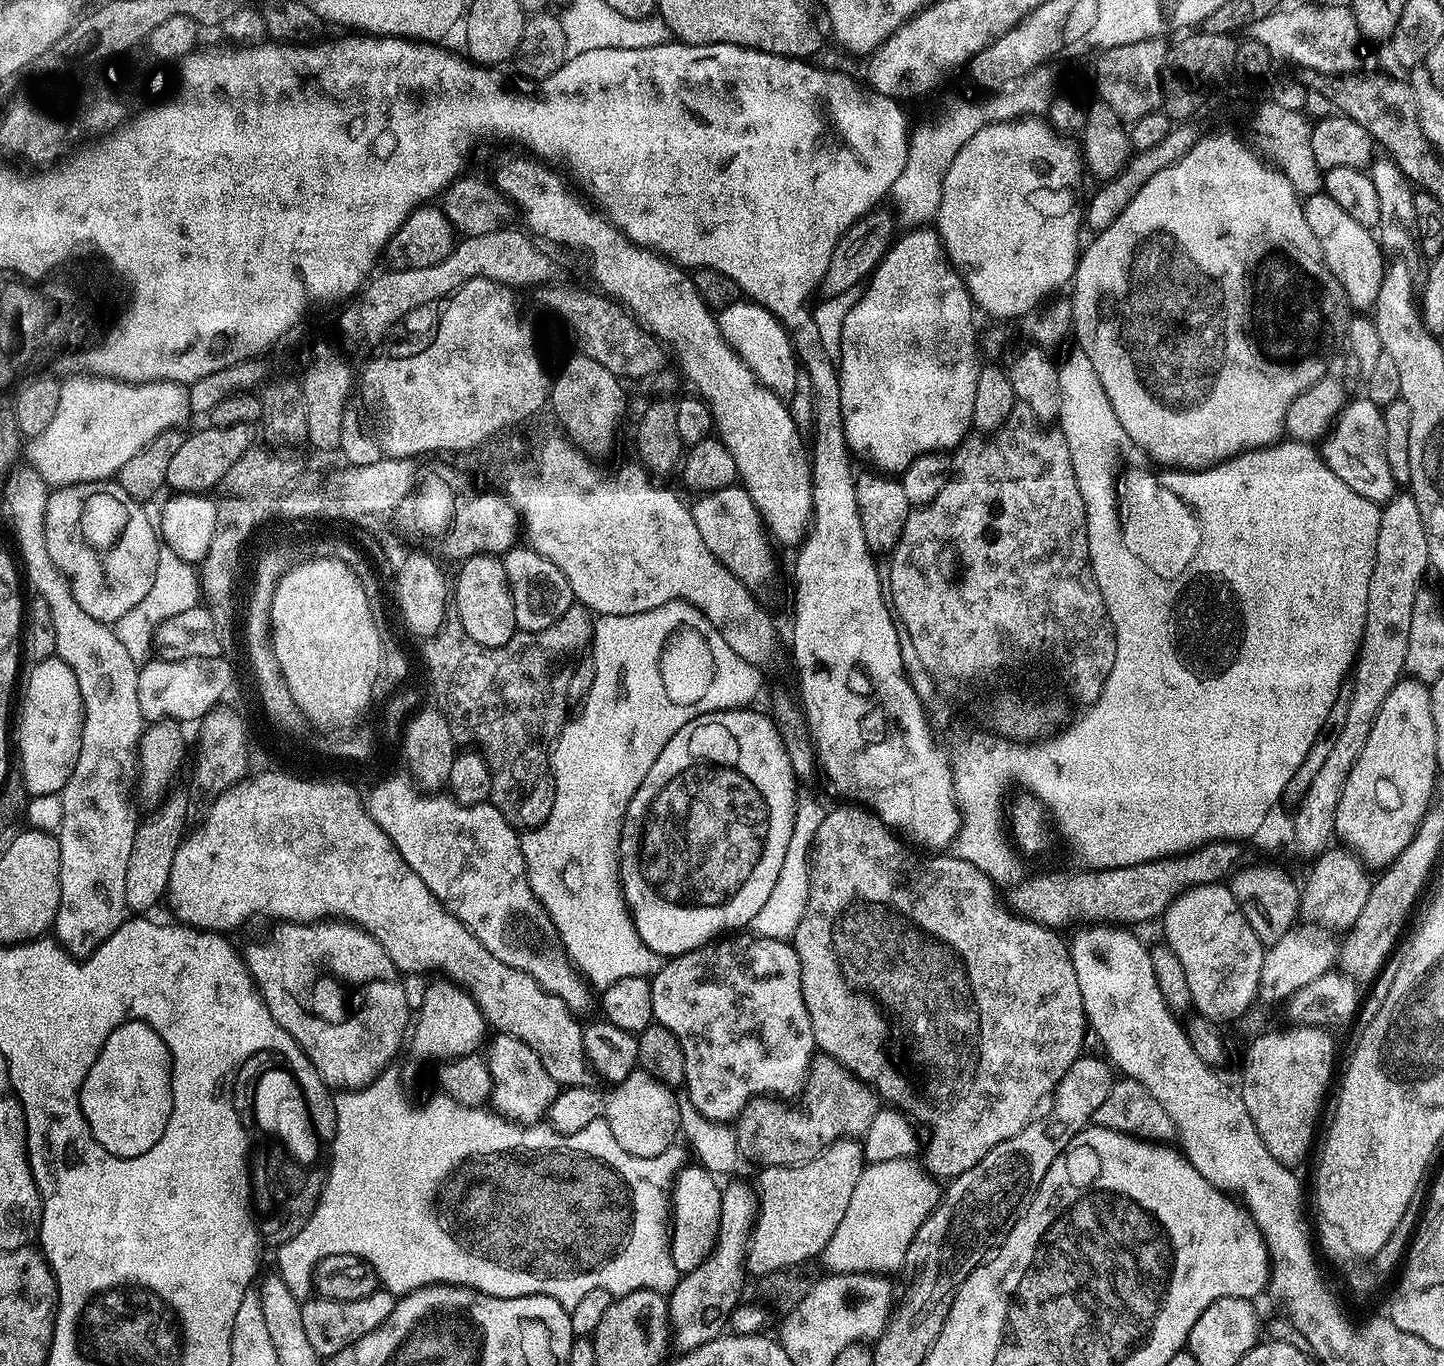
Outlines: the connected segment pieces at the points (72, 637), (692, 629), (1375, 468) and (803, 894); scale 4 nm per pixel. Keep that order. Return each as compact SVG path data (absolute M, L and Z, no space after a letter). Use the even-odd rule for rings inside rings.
M13 467L3 481L4 508L20 547L18 560L27 587L29 584L31 591L50 606L56 655L74 670L84 703L78 762L58 796L58 807L62 810L58 831L60 897L54 925L58 943L71 956L83 958L98 950L130 916L126 902L126 866L130 866L130 850L134 850L138 823L136 808L132 805L132 788L134 792L140 735L146 727L138 706L140 668L138 662L130 658L130 650L118 642L115 631L98 618L90 618L90 614L78 606L70 582L62 570L58 570L54 558L50 558L50 550L46 550L46 502L50 489L38 470L23 467Z
M672 600L669 604L658 606L649 612L634 614L633 616L596 616L592 626L592 642L590 657L592 656L592 685L584 696L584 705L580 713L573 715L565 723L560 737L550 749L550 763L552 766L552 778L556 785L556 797L554 806L546 818L544 824L537 828L527 829L521 835L522 858L528 871L530 890L536 895L536 901L544 908L544 913L555 931L558 933L558 944L566 953L567 959L578 969L579 975L593 989L603 990L618 982L618 978L630 978L631 976L653 977L660 969L662 957L654 950L647 948L636 932L632 924L632 915L626 911L624 897L620 890L620 831L624 825L624 815L630 806L630 798L638 794L638 786L642 786L642 778L650 774L650 766L654 766L658 754L662 754L662 746L682 730L682 726L689 724L694 718L698 718L707 712L725 712L731 708L747 708L753 702L752 699L760 692L760 671L757 665L746 662L746 658L738 658L726 642L722 642L722 634L706 619L696 608L685 603L684 600Z
M1352 398L1345 403L1336 416L1330 431L1323 437L1322 459L1326 467L1354 494L1370 498L1370 502L1385 505L1398 491L1396 479L1390 474L1390 464L1386 462L1386 422L1381 405L1367 398Z
M804 794L796 797L796 817L792 823L790 846L786 846L786 859L782 862L782 874L778 874L778 882L774 882L774 890L770 890L770 898L766 898L766 906L754 914L750 928L757 936L788 940L798 922L804 916L808 905L808 854L810 851L810 824L808 828L808 812L819 813L820 804L812 796Z

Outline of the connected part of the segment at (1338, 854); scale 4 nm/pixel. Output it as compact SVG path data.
M1329 846L1315 857L1316 862L1308 874L1308 881L1302 884L1302 908L1321 925L1347 930L1358 914L1362 914L1362 906L1366 906L1366 898L1370 898L1374 880L1371 875L1368 877L1369 869L1355 852L1344 846L1339 847Z

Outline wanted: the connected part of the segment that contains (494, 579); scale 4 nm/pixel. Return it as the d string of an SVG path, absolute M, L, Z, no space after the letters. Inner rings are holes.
M499 555L471 556L459 568L456 580L454 576L454 607L458 610L458 618L462 618L466 634L487 648L506 646L518 629L503 559Z

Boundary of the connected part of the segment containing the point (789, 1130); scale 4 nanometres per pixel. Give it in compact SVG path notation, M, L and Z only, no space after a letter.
M823 1054L812 1061L808 1073L808 1083L799 1097L797 1108L783 1108L783 1103L770 1098L757 1098L744 1108L740 1119L735 1121L734 1131L737 1138L737 1150L744 1162L756 1164L761 1168L794 1168L810 1162L818 1154L822 1154L831 1144L839 1140L860 1138L866 1130L870 1130L870 1122L874 1122L882 1104L875 1092L867 1084L861 1083L852 1072L847 1072L836 1060Z

